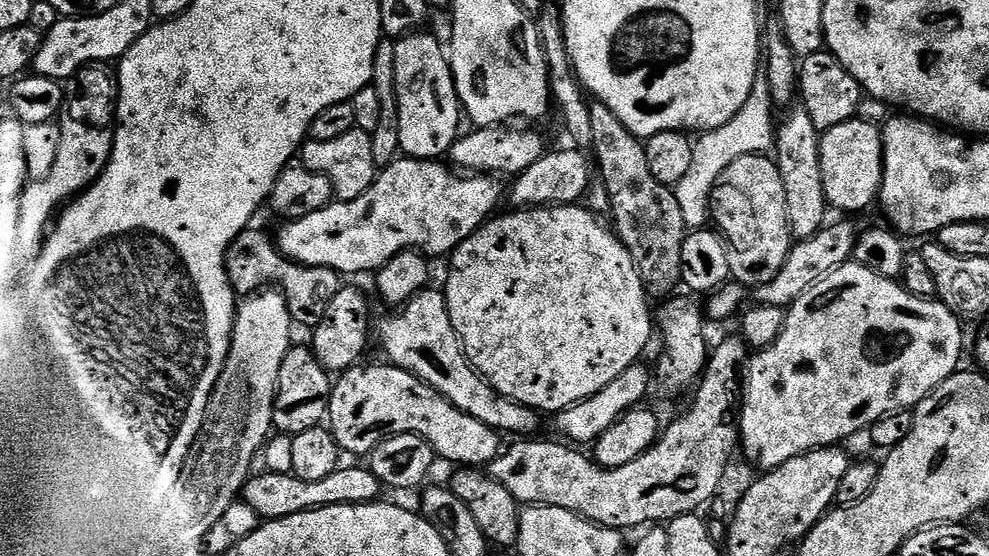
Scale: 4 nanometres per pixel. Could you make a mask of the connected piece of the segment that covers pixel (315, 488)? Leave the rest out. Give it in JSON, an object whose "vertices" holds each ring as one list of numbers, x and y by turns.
{"vertices":[[341,466,334,474,324,476,321,480,309,480,289,472,268,472,256,484,257,494,264,496,263,511,272,512,268,514,273,517,305,512,308,508,325,508,328,504,360,504,381,499,380,480,368,468]]}

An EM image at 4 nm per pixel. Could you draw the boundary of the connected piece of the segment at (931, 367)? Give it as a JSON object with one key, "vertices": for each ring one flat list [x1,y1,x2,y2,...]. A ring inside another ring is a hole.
{"vertices":[[859,262,843,264,835,268,826,278,822,278,809,292,802,294,795,300,786,312,784,330,775,344,767,350,760,350,751,359,746,370,746,391,742,396,742,411,738,416,738,436,742,441,742,448,748,451,752,460,760,460,761,469,771,470,790,462,790,458,805,456,815,448,831,448,839,445,840,440,852,436,855,432,871,429,872,425,892,412,915,409,930,395,946,378,950,378,961,367,960,359,964,356,964,328,961,317,953,312,943,300,916,296,909,292,903,283,897,282,891,276,882,274]]}

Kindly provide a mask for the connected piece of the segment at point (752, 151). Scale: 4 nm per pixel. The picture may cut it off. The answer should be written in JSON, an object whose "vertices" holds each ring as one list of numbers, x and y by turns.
{"vertices":[[761,74,756,78,756,85,746,100,746,106,726,122,726,126,718,126,705,131,701,140,695,141,693,165,682,178,682,182,674,185,678,202,681,204,685,222,689,229,703,228,709,223,712,211,712,191,716,188,718,178,726,174,727,168,738,158,743,156,754,156,757,154,768,154,773,151,776,133,778,131,778,116,774,113,772,102,772,91,768,85,767,75]]}

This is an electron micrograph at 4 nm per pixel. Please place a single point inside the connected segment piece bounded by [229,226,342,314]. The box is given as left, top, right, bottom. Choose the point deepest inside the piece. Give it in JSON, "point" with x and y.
{"point":[253,262]}

